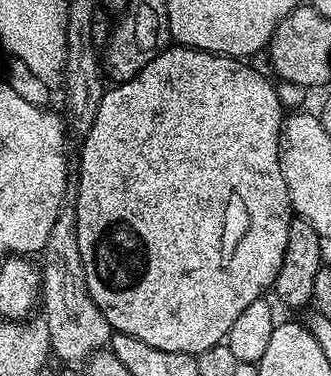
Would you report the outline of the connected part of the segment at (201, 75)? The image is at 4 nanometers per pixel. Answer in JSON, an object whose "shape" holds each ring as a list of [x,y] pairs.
{"shape":[[[170,45],[167,51],[159,50],[143,67],[138,68],[138,72],[133,77],[114,85],[111,91],[110,88],[103,90],[102,100],[96,109],[96,117],[92,121],[90,132],[81,140],[82,164],[78,167],[78,199],[75,198],[73,204],[78,226],[80,257],[84,261],[84,277],[88,281],[88,293],[92,293],[92,301],[96,301],[100,313],[104,313],[104,317],[115,332],[123,335],[135,335],[140,341],[148,341],[148,345],[156,345],[158,349],[197,353],[223,342],[232,329],[232,321],[236,321],[236,317],[240,317],[240,313],[244,313],[244,309],[248,309],[248,305],[252,305],[252,301],[263,298],[273,288],[274,278],[280,269],[280,261],[284,261],[284,249],[288,245],[288,229],[292,218],[290,194],[286,184],[286,175],[282,172],[280,154],[280,132],[284,122],[284,108],[281,101],[278,100],[277,86],[273,82],[270,84],[256,68],[249,67],[246,63],[249,62],[232,55],[213,55],[211,51],[197,51],[194,47],[181,45]]]}

